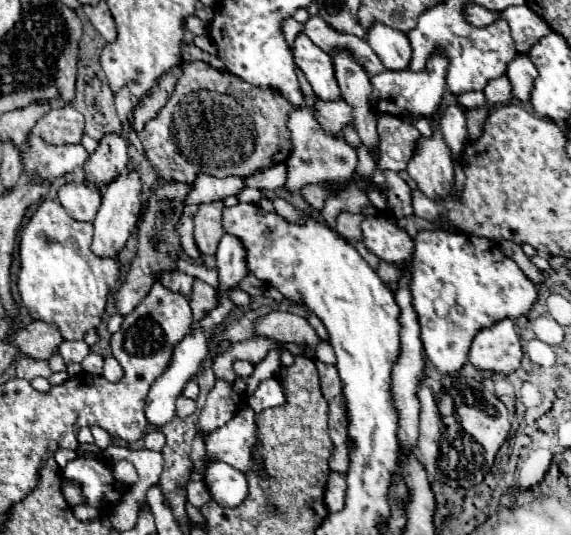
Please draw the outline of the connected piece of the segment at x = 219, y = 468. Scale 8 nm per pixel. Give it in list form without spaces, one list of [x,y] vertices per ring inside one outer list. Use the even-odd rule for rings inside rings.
[[[222,460],[206,466],[204,482],[220,506],[238,506],[246,498],[246,476]]]

